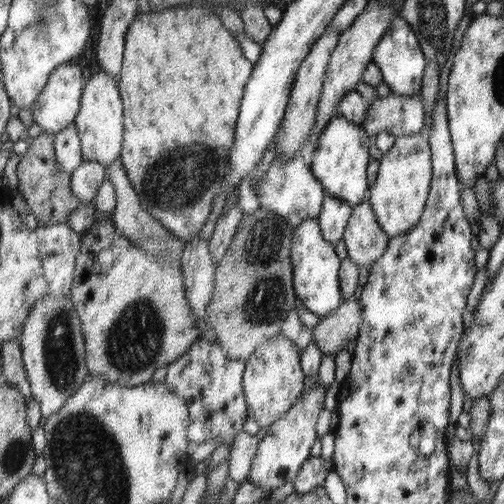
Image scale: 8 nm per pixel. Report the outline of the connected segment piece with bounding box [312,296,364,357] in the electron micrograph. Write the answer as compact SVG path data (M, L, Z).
M352 296L312 329L313 340L324 355L332 354L336 357L347 348L351 340L356 340L363 321L363 305L360 299Z

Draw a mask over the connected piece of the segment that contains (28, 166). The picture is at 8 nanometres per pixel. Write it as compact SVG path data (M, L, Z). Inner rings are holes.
M42 131L33 138L26 153L21 157L16 168L18 191L27 202L28 210L37 218L39 226L51 226L66 223L73 210L81 204L73 193L71 172L63 172L55 152L56 133Z

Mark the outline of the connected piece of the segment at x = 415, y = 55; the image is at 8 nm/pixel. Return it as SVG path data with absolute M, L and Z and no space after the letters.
M398 16L393 21L387 35L381 39L381 43L375 48L373 63L382 70L384 82L389 86L391 92L403 96L411 96L421 92L428 57L425 56L412 24L409 24L403 17Z

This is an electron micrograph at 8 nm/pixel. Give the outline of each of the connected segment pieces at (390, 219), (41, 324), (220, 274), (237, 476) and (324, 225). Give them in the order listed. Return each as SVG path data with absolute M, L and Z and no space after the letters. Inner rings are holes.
M422 133L396 137L393 148L382 155L379 178L370 186L368 201L381 228L390 236L399 236L412 230L420 222L424 210L428 207L428 198L433 180L432 145L427 136Z
M49 294L42 298L32 308L19 341L32 386L32 397L38 401L42 417L47 420L65 407L67 401L81 389L89 377L86 340L72 296Z
M259 206L252 214L244 214L225 258L216 268L216 285L206 321L209 328L214 330L220 345L234 359L248 361L256 354L260 344L279 336L284 320L299 301L294 288L293 235L294 226L287 219Z
M247 432L237 433L234 440L235 444L231 447L226 461L230 465L230 479L240 484L248 480L261 440Z
M326 193L324 208L318 221L325 240L328 240L333 246L344 240L353 209L346 200L335 198Z

